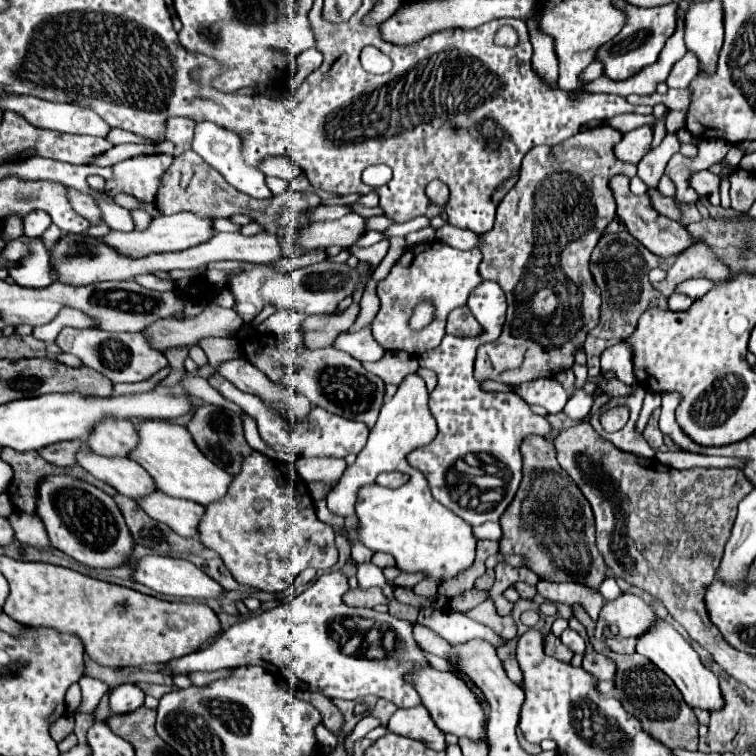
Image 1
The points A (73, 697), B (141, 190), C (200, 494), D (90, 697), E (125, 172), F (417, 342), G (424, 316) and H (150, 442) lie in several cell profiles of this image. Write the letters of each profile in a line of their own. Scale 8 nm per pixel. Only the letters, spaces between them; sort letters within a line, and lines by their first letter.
A
B E
C H
D
F
G

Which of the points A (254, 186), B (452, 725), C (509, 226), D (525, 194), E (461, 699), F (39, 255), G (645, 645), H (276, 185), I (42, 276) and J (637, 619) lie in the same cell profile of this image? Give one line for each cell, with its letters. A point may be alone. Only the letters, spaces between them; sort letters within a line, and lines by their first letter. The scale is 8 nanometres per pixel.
A
B E
C D
F I
G
H
J

